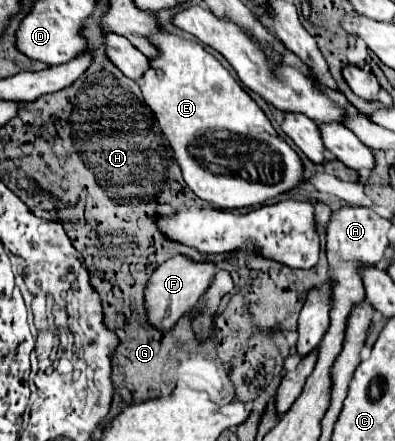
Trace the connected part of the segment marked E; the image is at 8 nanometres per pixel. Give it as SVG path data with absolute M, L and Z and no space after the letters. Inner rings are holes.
M162 32L152 36L152 44L160 48L160 56L150 60L124 36L110 34L106 40L110 60L122 74L136 82L142 78L144 100L170 140L186 184L198 198L232 210L262 204L304 182L300 156L278 136L260 106L202 44ZM148 66L160 68L162 74L158 76Z

